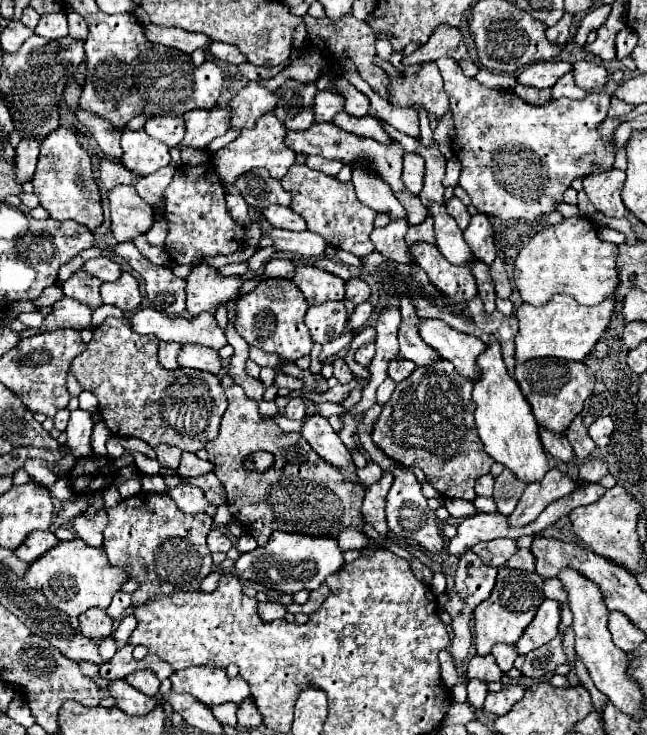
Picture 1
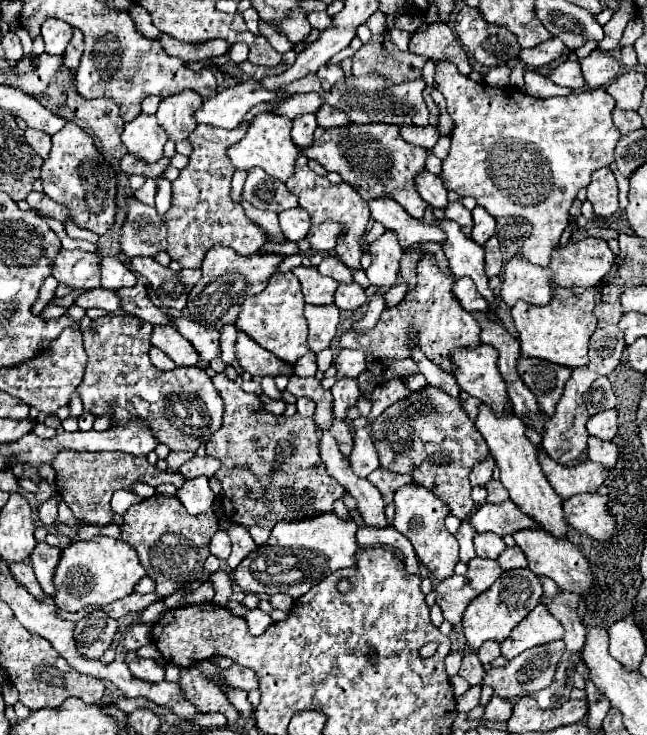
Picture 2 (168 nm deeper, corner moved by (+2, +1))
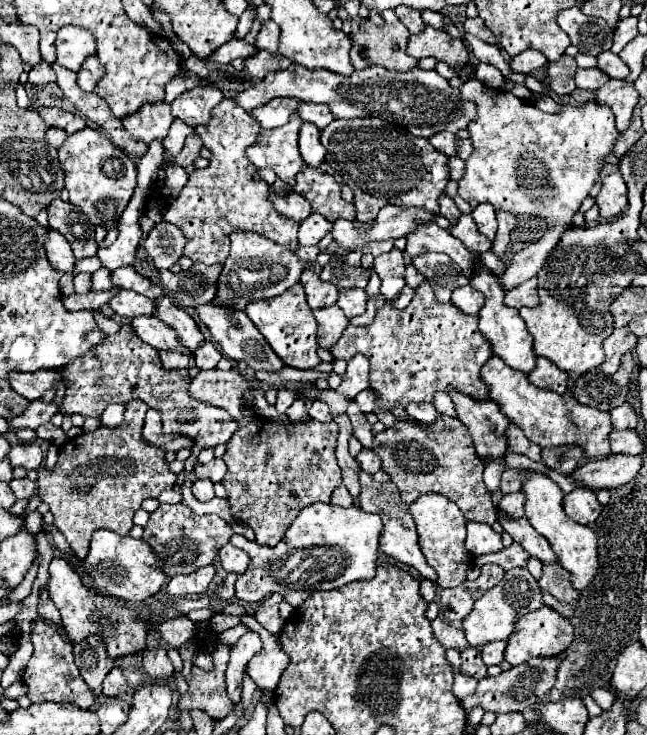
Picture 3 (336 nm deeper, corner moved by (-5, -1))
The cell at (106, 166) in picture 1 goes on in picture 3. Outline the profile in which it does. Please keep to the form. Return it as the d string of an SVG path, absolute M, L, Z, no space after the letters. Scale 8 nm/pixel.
M191 134L191 136L187 136L185 138L185 146L183 146L183 150L171 160L171 162L175 162L175 164L179 164L179 166L187 166L187 164L193 164L195 162L195 158L199 156L199 150L201 150L201 146L203 146L203 142L201 142L201 138L197 136L197 134Z

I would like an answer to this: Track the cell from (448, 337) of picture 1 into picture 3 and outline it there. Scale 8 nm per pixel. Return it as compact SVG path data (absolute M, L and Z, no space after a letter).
M493 356L481 370L481 380L489 386L491 390L491 400L495 400L501 408L501 412L517 424L525 436L533 442L539 444L541 448L553 448L553 446L581 446L583 456L589 460L605 458L611 454L609 448L609 432L613 430L611 426L611 416L609 412L579 404L571 394L555 394L543 388L537 388L527 380L527 374L517 372L509 368L501 358Z

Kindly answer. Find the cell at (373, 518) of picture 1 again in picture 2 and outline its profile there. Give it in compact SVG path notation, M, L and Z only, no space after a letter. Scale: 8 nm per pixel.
M382 468L374 470L374 472L368 476L368 480L380 490L382 500L384 500L386 504L392 502L394 492L396 492L400 486L414 482L414 478L410 478L410 474L394 474L392 470L382 470Z

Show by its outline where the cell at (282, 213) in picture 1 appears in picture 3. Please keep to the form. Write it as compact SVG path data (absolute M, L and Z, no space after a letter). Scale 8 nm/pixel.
M309 214L299 222L299 246L315 246L333 228L333 224L319 214Z

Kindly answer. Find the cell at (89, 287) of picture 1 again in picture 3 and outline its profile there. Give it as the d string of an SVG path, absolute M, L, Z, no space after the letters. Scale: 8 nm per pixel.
M49 228L47 232L49 232L49 236L45 240L45 252L47 252L49 264L55 270L71 274L73 264L75 264L75 256L73 256L73 252L69 248L69 242L65 240L65 236L61 236L61 232L57 232L53 228Z

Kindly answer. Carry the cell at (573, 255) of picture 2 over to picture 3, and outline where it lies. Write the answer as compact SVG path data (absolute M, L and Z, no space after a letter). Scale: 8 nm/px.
M531 278L531 280L527 280L525 284L509 290L509 292L505 294L505 300L503 300L503 302L505 302L507 306L511 306L511 308L523 308L523 306L533 308L533 306L539 304L539 296L537 296L537 288L535 288L535 286L537 286L537 280Z

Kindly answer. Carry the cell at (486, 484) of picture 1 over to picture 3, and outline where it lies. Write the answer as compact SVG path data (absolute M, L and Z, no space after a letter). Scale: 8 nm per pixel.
M451 392L451 400L455 402L459 420L467 426L467 430L473 438L473 446L475 446L479 458L501 458L507 450L503 434L505 434L505 428L509 426L509 420L501 414L499 406L493 400L473 400L461 392Z

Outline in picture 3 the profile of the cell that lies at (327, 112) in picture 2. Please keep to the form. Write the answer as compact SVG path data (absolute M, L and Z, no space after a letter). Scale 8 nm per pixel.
M301 102L297 106L297 114L303 122L315 124L319 130L323 130L329 124L329 120L331 122L335 120L335 116L329 112L329 108L325 108L325 104L305 104L305 102Z

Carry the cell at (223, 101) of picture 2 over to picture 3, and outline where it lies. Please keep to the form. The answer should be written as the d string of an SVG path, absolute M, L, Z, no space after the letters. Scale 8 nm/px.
M291 64L287 70L283 72L273 72L267 74L265 80L261 80L259 84L243 90L235 102L245 108L247 112L253 108L259 108L263 104L267 104L271 98L297 98L303 102L315 102L315 104L325 104L329 106L331 114L335 118L367 118L367 116L377 116L381 120L389 120L401 126L407 126L407 130L413 136L423 136L423 138L431 138L437 132L449 130L449 132L459 132L463 128L467 128L473 120L473 116L477 116L477 104L471 104L469 100L461 100L461 94L457 88L453 88L449 84L449 80L441 78L435 70L409 70L409 72L393 72L387 68L379 68L379 66L369 66L363 70L355 70L351 76L341 76L329 70L309 70L301 64Z

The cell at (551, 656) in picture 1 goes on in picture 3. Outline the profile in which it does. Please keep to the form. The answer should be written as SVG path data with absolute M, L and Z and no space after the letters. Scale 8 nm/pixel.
M563 654L555 656L555 658L533 658L531 662L515 666L507 672L501 672L495 678L491 678L491 676L481 678L477 690L471 696L463 698L461 706L465 708L465 712L469 712L473 708L483 708L485 712L493 712L493 714L523 712L525 708L537 704L555 686L555 674L557 674L561 660L563 660Z

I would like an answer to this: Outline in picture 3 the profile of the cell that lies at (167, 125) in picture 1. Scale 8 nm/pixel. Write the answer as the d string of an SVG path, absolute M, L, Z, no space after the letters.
M217 86L193 88L171 102L171 114L181 118L189 126L199 126L209 122L209 112L223 100L223 92Z

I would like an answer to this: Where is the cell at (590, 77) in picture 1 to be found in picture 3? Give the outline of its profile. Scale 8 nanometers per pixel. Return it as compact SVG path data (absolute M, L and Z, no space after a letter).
M603 52L601 56L597 56L597 60L599 60L597 68L599 68L601 72L605 72L607 76L611 76L611 78L625 78L625 76L629 74L627 64L625 64L617 54Z

